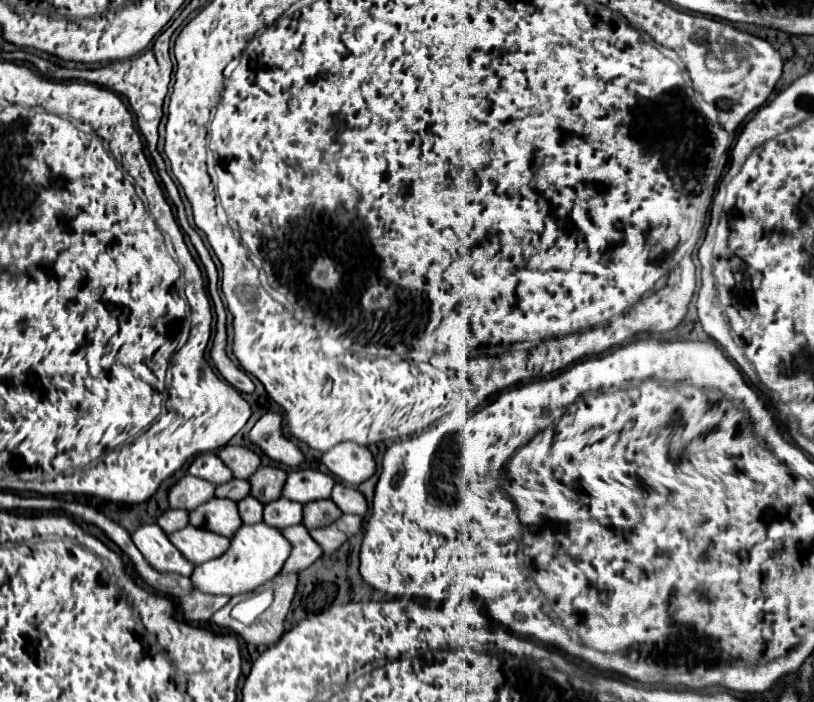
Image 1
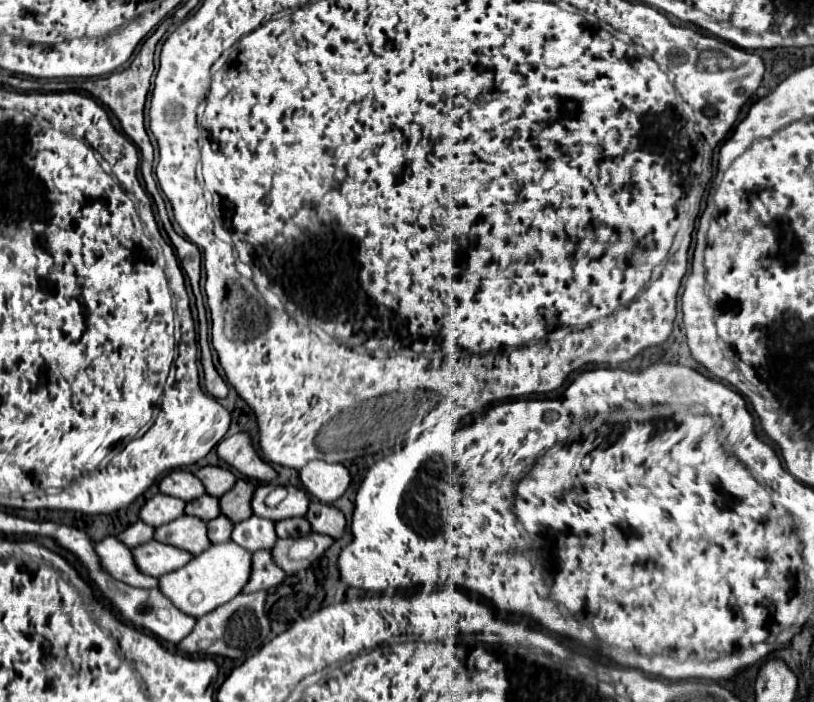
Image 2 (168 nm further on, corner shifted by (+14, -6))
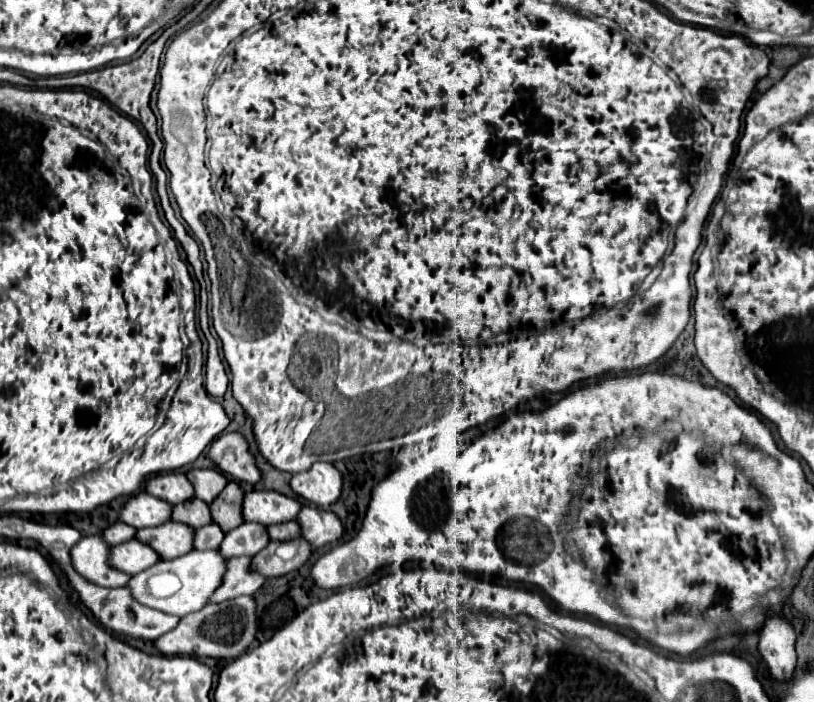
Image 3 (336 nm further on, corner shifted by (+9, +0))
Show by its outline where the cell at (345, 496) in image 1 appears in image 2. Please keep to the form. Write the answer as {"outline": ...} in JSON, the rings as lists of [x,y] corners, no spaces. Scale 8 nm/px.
{"outline":[[[314,500],[310,504],[308,520],[310,520],[314,532],[328,534],[328,536],[332,536],[336,540],[342,536],[342,532],[346,528],[346,518],[344,518],[342,510],[338,510],[332,504],[322,504],[318,500]]]}

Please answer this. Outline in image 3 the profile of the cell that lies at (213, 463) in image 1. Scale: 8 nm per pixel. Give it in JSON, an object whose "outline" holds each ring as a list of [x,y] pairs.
{"outline":[[[177,472],[159,474],[159,476],[149,478],[145,484],[145,492],[155,498],[167,500],[169,504],[179,504],[193,496],[193,488],[189,480],[185,478],[185,474],[177,474]]]}

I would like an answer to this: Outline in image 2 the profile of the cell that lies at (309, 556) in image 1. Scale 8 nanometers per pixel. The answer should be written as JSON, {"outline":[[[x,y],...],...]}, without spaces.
{"outline":[[[270,550],[254,552],[254,566],[252,566],[252,576],[250,582],[246,584],[244,592],[256,592],[256,590],[268,590],[286,578],[286,572],[274,564],[274,558],[270,556]]]}

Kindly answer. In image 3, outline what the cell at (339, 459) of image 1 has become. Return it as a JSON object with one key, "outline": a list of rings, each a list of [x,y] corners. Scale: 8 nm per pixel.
{"outline":[[[315,462],[311,470],[299,472],[289,480],[291,490],[319,508],[329,508],[341,494],[341,472],[327,462]]]}

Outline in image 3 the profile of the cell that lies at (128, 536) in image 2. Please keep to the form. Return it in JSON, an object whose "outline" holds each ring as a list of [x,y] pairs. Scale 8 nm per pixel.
{"outline":[[[117,522],[117,524],[109,526],[109,528],[105,528],[105,530],[101,532],[101,536],[103,536],[103,540],[105,540],[107,544],[115,546],[115,544],[121,544],[121,542],[127,542],[127,540],[135,538],[135,528],[127,526],[127,524],[123,524],[123,522]]]}

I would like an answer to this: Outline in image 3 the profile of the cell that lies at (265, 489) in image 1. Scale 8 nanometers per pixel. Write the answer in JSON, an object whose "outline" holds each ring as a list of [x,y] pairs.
{"outline":[[[229,482],[219,496],[213,500],[213,504],[209,506],[211,510],[211,520],[221,526],[223,532],[229,532],[233,528],[237,528],[243,522],[241,516],[241,504],[243,504],[243,490],[239,488],[237,482]]]}

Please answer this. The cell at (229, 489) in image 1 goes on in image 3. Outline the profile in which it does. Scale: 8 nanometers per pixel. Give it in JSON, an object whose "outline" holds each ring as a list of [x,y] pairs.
{"outline":[[[189,498],[187,502],[181,502],[181,504],[173,506],[171,520],[187,524],[187,526],[191,526],[191,528],[197,530],[197,528],[207,526],[211,522],[209,506],[205,502],[199,502],[197,498]]]}

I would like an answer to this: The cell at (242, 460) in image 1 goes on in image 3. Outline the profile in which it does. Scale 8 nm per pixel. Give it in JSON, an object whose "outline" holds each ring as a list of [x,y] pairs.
{"outline":[[[191,470],[187,472],[187,478],[195,490],[195,498],[209,504],[227,484],[227,478],[217,470]]]}

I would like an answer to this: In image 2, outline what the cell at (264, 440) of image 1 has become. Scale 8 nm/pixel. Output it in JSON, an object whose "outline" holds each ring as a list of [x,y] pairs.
{"outline":[[[238,432],[230,438],[224,438],[216,446],[218,456],[228,462],[234,470],[238,470],[248,480],[260,480],[260,482],[272,482],[278,474],[272,468],[270,462],[264,462],[256,448],[252,446],[252,438],[246,432]]]}

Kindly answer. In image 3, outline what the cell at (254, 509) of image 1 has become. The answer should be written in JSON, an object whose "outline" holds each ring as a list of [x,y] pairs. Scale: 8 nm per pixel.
{"outline":[[[213,522],[209,526],[203,526],[195,530],[195,540],[193,540],[193,550],[217,550],[223,540],[223,532],[219,526]]]}

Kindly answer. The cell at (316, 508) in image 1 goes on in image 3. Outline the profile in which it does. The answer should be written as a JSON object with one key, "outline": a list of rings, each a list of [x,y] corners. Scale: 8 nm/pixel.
{"outline":[[[295,520],[291,522],[283,522],[283,524],[273,524],[267,528],[269,540],[277,540],[277,542],[287,542],[287,540],[295,540],[299,538],[299,526]]]}

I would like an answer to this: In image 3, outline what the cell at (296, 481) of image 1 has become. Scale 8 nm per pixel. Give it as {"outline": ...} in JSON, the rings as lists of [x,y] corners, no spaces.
{"outline":[[[253,490],[243,496],[243,522],[257,522],[263,526],[281,524],[295,520],[301,504],[289,496],[269,492],[269,490]]]}

